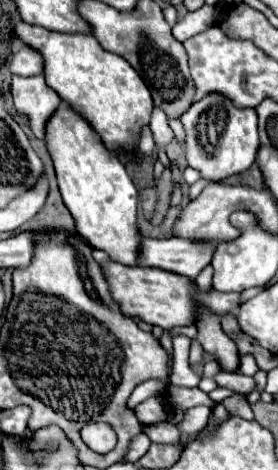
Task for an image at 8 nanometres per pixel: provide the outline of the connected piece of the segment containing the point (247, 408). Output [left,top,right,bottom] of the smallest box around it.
[222,394,254,420]

